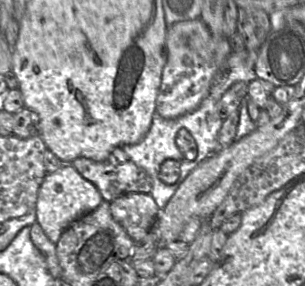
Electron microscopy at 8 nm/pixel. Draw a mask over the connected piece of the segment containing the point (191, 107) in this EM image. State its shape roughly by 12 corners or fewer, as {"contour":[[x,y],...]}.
{"contour":[[202,19],[167,29],[156,113],[196,110],[231,55]]}

